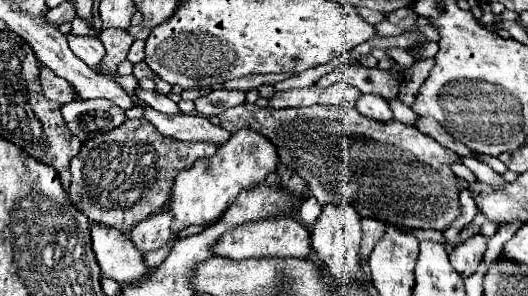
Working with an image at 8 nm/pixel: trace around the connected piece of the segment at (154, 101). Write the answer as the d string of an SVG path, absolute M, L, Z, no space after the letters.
M137 86L137 98L139 98L141 102L149 104L151 108L163 112L163 114L179 114L179 106L177 106L171 98L163 96L163 94L159 94L159 92L149 92L149 90L143 90L143 88Z

